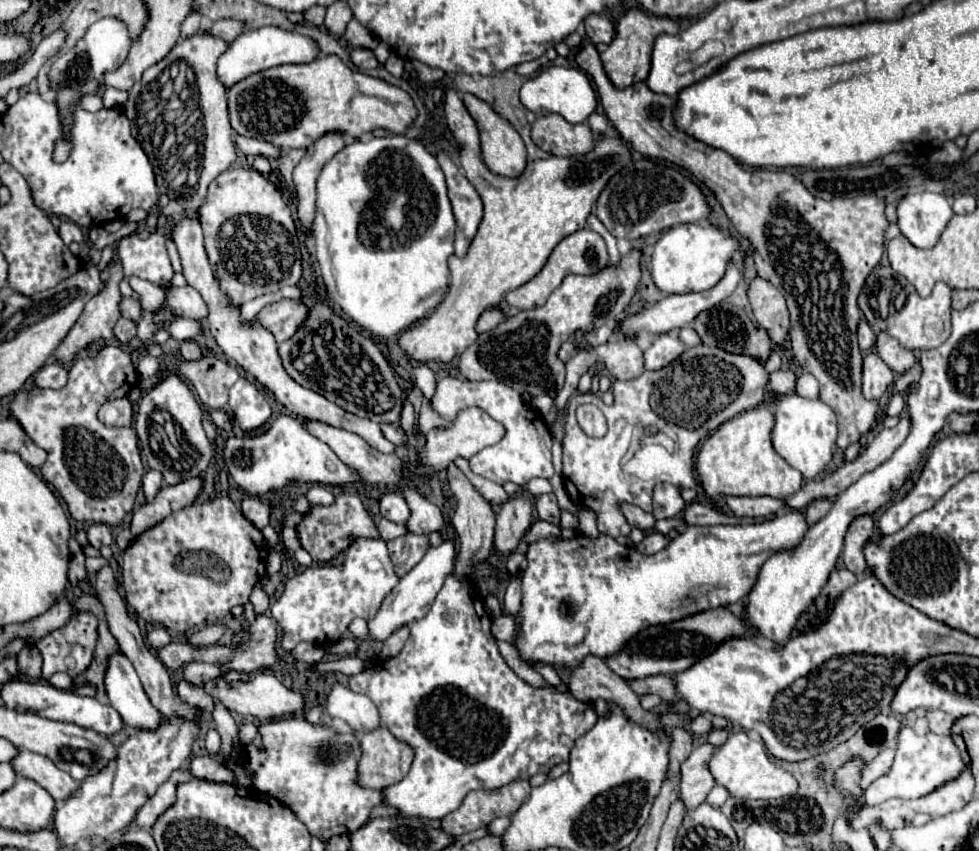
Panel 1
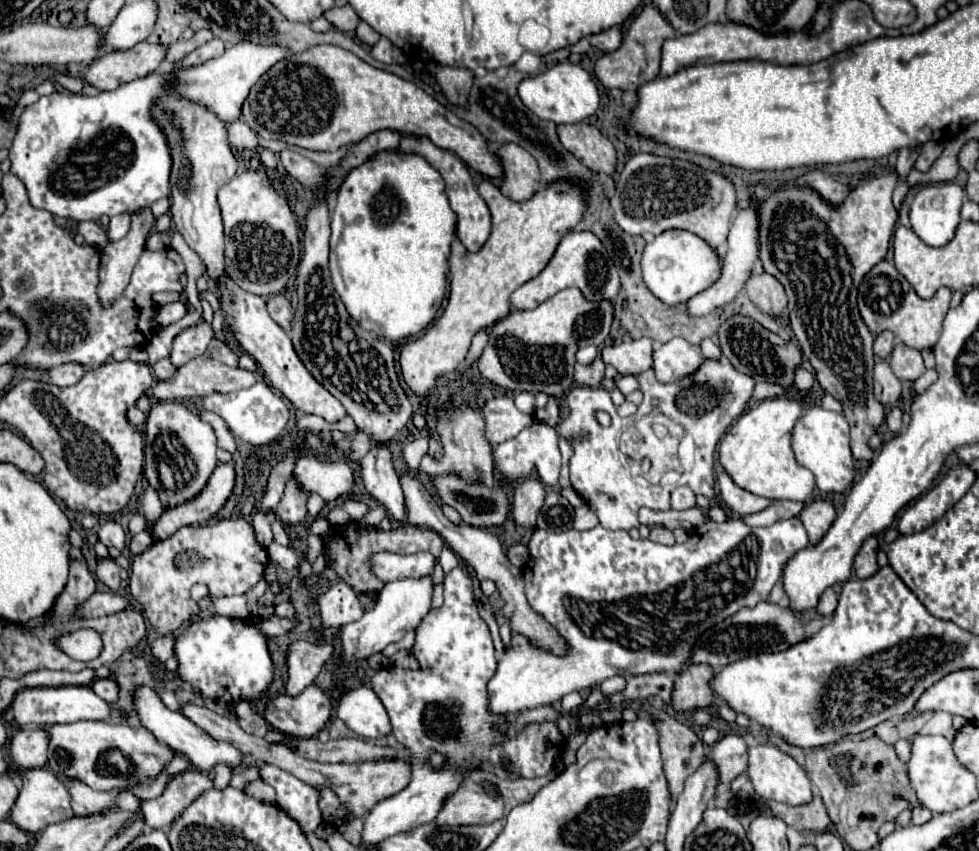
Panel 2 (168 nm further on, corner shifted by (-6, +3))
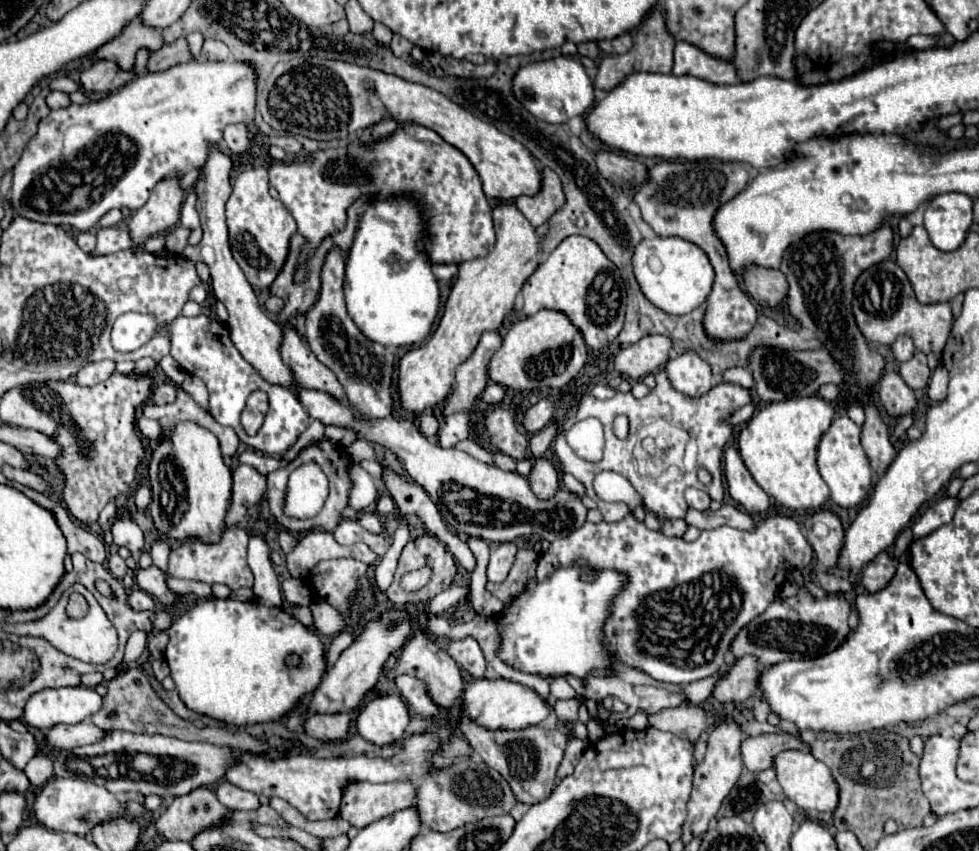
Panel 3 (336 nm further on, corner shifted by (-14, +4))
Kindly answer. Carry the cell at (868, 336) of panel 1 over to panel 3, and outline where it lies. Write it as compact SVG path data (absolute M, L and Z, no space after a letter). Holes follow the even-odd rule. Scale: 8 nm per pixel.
M903 335L903 337L897 337L897 341L891 345L891 351L893 351L897 361L907 361L907 359L911 359L911 353L915 351L915 345L913 345L911 337Z

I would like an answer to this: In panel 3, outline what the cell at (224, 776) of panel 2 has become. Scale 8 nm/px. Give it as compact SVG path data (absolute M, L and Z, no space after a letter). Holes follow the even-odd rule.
M223 779L217 785L215 793L217 793L217 799L231 811L233 809L255 809L255 807L259 807L259 799L257 799L255 793L245 791L241 787L229 783L227 779Z

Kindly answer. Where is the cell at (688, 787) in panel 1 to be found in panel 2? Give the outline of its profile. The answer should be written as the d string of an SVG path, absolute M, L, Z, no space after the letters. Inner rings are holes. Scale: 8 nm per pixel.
M729 734L711 748L709 760L717 764L719 780L731 782L747 770L747 742L741 736Z

